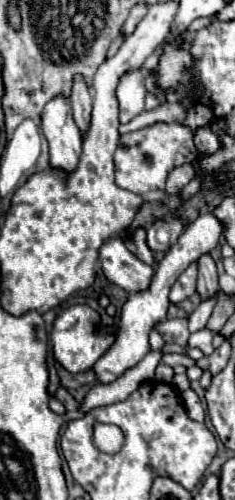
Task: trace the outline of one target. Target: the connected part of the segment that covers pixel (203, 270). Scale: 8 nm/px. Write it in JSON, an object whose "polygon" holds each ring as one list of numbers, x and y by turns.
{"polygon":[[209,254,199,258,199,278,197,278,197,294,201,300,213,298,219,292,219,282,217,282,217,268,215,262,211,260]]}

